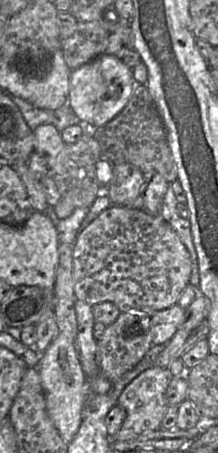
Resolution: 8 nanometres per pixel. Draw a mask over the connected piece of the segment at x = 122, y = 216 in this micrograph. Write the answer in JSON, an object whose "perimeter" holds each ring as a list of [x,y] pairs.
{"perimeter":[[[111,205],[103,210],[93,221],[91,221],[82,232],[80,232],[72,246],[74,294],[77,300],[81,300],[90,306],[102,302],[114,303],[121,312],[138,312],[152,316],[154,313],[170,308],[175,305],[179,296],[190,282],[191,258],[184,244],[173,228],[165,222],[159,214],[150,214],[142,207]]]}

